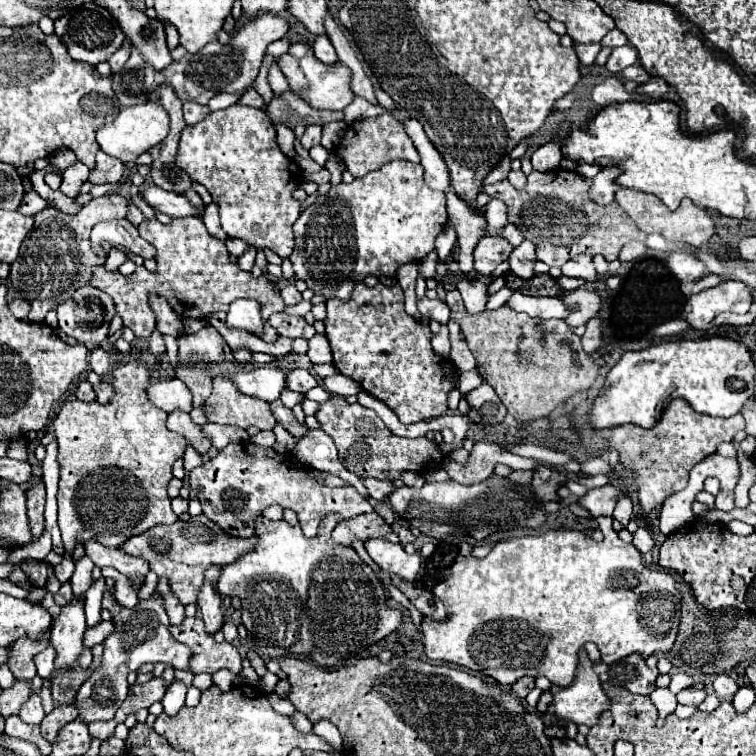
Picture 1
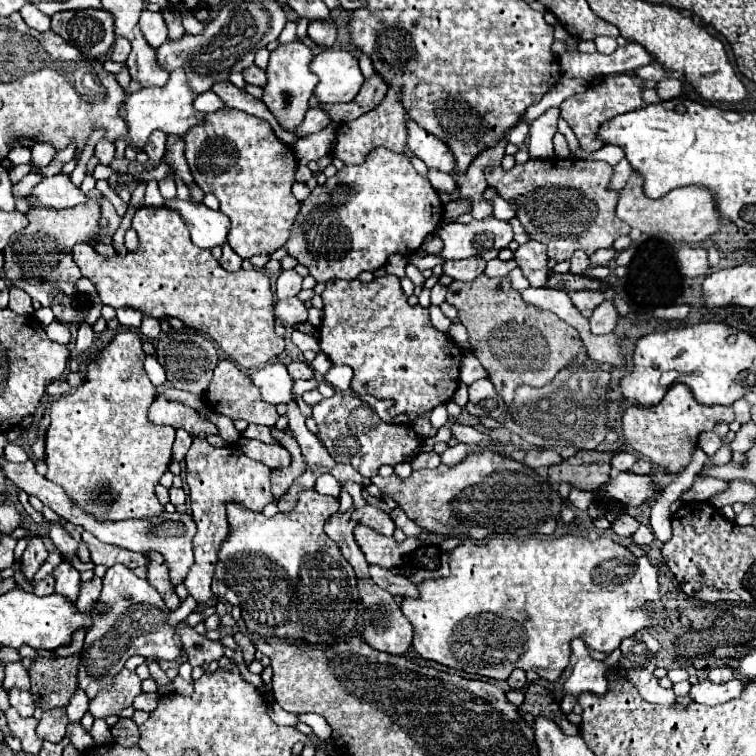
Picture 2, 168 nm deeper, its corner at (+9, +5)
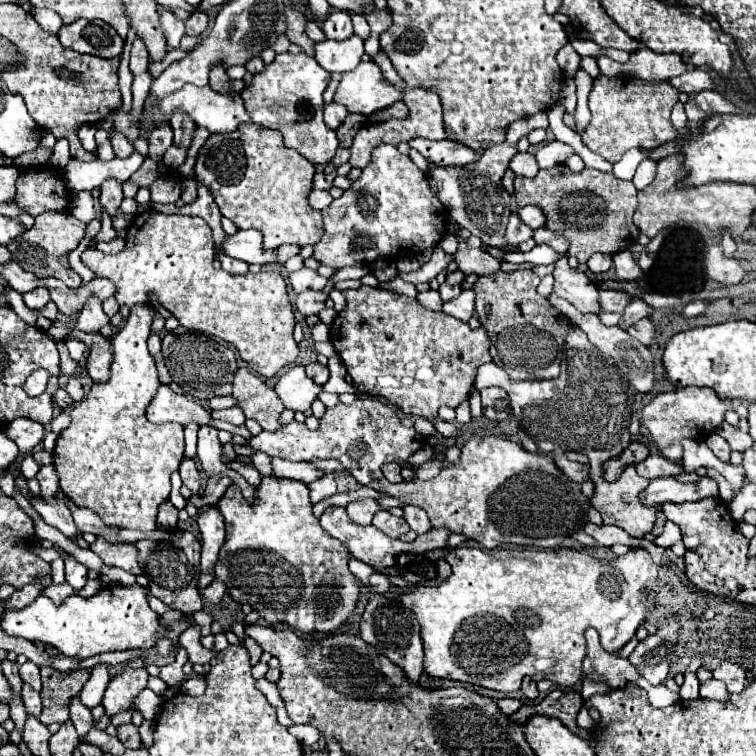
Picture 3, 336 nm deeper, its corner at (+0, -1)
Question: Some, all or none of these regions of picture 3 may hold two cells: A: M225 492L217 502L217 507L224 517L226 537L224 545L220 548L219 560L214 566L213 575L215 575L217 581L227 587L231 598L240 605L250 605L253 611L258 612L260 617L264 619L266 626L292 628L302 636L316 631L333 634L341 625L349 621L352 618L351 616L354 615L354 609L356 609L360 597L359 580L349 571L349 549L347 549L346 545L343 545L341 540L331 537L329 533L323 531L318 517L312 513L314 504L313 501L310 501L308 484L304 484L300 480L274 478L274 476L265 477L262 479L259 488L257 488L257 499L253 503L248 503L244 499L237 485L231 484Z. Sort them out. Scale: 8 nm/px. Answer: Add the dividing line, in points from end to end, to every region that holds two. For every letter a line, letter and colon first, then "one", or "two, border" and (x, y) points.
A: one

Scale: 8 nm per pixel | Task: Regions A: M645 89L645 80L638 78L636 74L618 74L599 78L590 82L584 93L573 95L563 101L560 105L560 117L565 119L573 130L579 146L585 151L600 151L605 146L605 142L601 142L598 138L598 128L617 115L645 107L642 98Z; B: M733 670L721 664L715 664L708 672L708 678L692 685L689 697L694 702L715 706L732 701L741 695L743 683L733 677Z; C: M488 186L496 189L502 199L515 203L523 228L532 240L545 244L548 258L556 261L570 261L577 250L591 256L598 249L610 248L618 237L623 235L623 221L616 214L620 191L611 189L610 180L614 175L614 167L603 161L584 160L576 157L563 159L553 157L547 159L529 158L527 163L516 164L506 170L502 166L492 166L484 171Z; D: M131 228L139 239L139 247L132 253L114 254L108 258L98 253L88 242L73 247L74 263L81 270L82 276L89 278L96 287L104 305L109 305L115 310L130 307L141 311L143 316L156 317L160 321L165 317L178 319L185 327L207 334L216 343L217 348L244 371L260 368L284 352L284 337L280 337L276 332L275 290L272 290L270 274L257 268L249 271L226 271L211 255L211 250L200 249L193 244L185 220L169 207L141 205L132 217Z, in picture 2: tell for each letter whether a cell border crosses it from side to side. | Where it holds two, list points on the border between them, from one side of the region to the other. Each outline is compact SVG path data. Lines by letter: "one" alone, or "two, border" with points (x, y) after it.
A: one
B: two, border (708, 677), (715, 683), (724, 683), (733, 678)
C: one
D: one

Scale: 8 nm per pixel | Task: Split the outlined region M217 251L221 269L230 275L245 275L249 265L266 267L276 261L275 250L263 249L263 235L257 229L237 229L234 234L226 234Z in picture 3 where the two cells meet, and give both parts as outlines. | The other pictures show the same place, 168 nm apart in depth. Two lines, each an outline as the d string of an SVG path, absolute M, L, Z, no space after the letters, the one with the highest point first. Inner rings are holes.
M237 229L234 234L217 245L218 253L245 261L249 265L257 264L266 267L276 261L275 250L263 249L263 235L257 229Z
M218 253L218 258L220 263L222 263L222 268L224 271L227 271L230 275L245 275L249 273L248 263L245 261L235 259L232 257L223 256L223 254Z

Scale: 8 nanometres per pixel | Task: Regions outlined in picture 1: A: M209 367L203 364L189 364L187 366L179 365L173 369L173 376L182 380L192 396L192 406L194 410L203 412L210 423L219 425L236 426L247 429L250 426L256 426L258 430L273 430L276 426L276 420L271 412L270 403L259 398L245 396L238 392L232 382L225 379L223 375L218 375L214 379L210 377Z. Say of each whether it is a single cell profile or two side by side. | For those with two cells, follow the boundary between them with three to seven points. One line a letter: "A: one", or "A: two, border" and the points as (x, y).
A: two, border (213, 379), (210, 394), (200, 406), (201, 408)

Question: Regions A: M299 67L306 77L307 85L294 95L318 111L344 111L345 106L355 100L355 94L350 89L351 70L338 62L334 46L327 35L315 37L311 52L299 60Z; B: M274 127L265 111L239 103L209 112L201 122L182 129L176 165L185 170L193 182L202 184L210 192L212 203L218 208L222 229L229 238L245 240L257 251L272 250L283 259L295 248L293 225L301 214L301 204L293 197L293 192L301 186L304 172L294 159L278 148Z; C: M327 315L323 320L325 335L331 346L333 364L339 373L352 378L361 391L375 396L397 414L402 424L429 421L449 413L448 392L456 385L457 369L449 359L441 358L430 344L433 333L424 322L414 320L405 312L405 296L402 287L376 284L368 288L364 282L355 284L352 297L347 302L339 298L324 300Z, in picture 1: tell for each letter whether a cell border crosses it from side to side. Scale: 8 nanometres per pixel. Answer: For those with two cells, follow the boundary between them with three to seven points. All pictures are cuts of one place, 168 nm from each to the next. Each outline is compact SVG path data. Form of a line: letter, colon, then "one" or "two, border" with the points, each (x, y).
A: two, border (311, 51), (323, 63), (330, 64), (337, 61)
B: one
C: one

